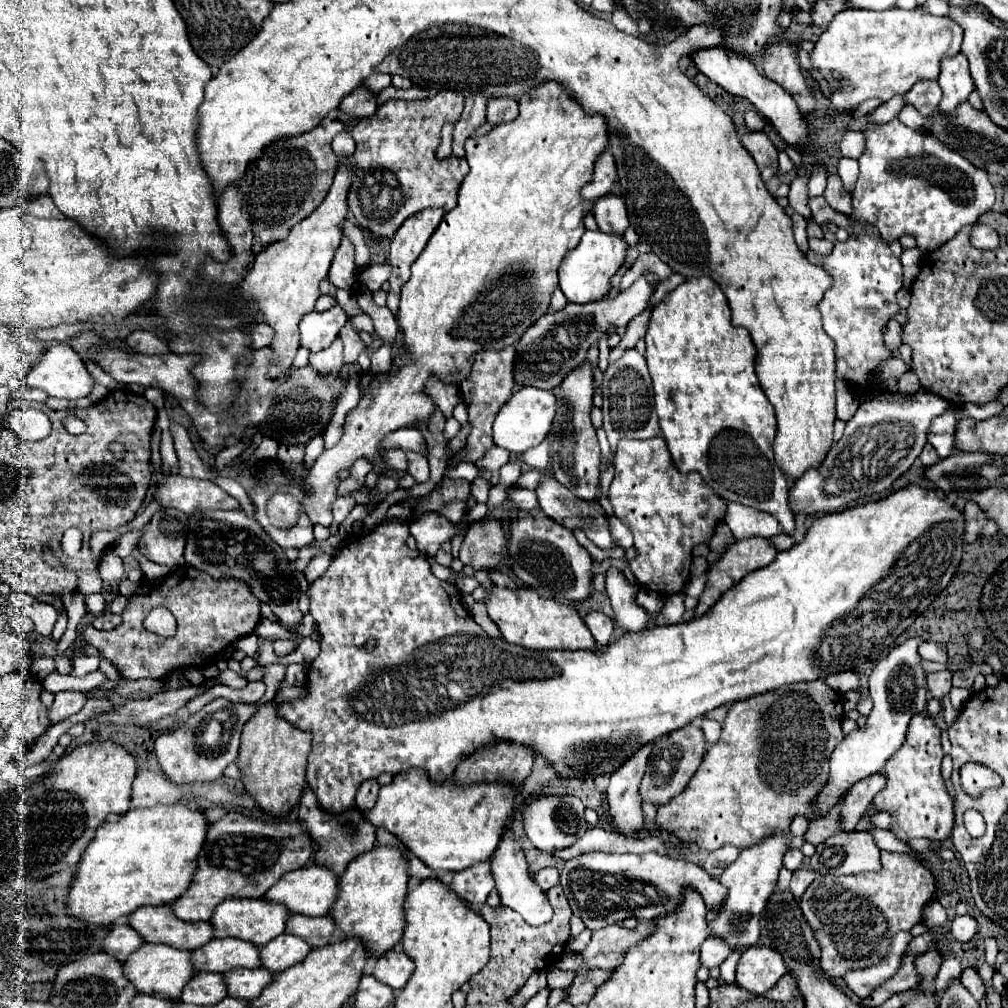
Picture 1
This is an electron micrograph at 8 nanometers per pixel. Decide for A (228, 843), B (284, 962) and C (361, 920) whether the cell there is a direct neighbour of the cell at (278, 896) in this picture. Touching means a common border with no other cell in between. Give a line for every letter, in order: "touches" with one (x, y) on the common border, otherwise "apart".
A: touches (283, 876)
B: apart
C: touches (336, 895)

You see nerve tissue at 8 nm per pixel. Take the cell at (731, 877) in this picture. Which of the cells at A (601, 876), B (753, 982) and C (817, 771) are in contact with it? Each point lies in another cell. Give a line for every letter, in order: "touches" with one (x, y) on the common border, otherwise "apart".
A: touches (725, 896)
B: touches (750, 946)
C: touches (775, 830)

